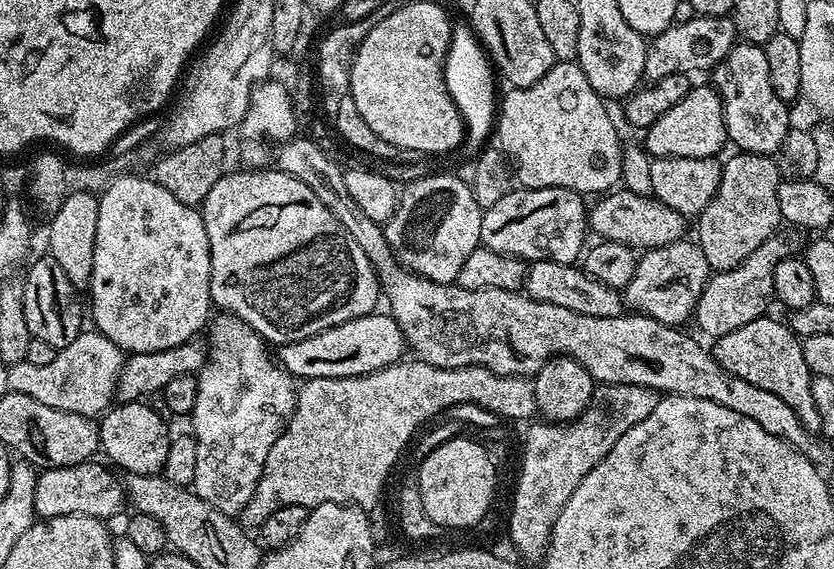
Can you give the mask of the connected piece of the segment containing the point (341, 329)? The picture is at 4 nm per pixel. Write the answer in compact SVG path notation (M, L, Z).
M377 310L369 316L359 316L338 326L330 326L310 338L279 345L278 363L292 377L301 381L314 378L346 378L365 376L367 372L377 372L380 368L399 364L405 355L403 352L406 352L406 341L398 322L394 322L391 314Z

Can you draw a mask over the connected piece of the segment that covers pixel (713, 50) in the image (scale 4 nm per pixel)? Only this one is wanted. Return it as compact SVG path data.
M689 15L689 20L681 19L672 23L666 30L647 41L644 49L644 80L661 80L670 74L679 72L688 74L715 69L727 56L732 54L732 47L738 42L736 27L731 15L698 16Z

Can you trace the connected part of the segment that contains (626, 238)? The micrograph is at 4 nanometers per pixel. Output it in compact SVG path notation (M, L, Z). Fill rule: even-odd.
M612 190L601 195L596 205L589 207L586 212L586 224L594 237L600 240L613 240L628 244L635 250L661 248L672 244L675 240L685 239L684 224L686 218L666 206L662 201L652 196L639 196L625 190Z

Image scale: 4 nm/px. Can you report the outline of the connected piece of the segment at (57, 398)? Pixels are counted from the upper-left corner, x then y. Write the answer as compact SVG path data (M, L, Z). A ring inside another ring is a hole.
M84 330L74 342L70 342L70 346L59 349L54 360L46 366L34 366L27 360L11 365L8 387L18 394L30 394L30 398L42 402L42 406L54 406L54 410L70 410L70 414L96 418L107 412L113 403L116 381L120 379L125 363L124 349L110 342L110 338L101 332Z

